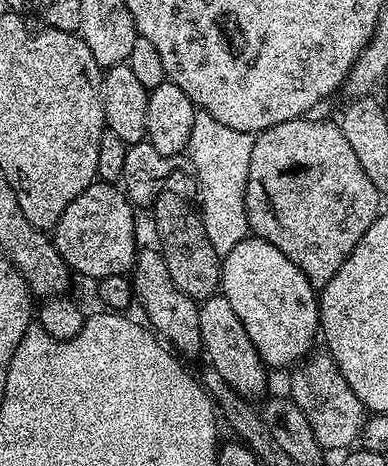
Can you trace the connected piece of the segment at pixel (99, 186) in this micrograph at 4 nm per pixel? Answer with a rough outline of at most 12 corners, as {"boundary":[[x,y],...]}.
{"boundary":[[99,180],[62,212],[54,241],[91,280],[136,262],[137,211]]}

